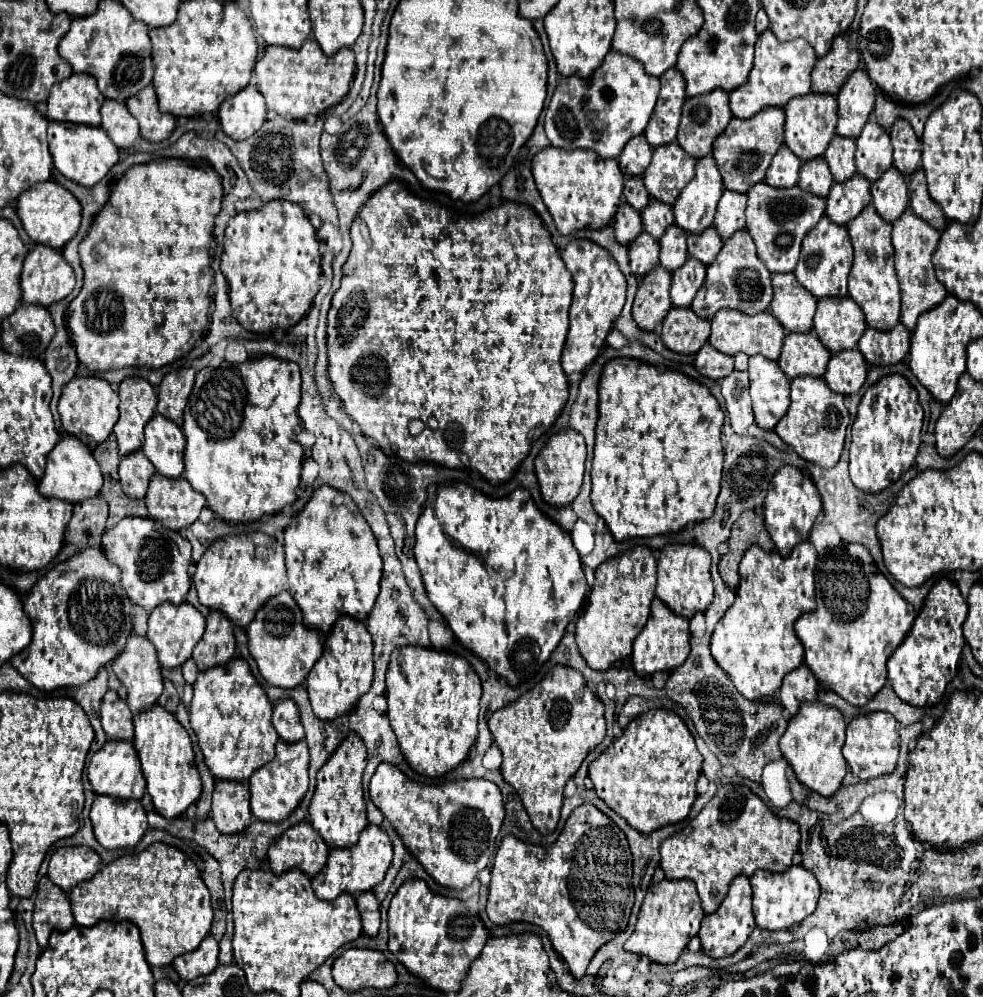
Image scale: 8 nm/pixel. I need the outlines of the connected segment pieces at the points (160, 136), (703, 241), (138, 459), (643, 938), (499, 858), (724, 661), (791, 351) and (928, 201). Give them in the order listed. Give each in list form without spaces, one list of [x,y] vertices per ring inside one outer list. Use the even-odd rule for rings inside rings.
[[[153,85],[141,89],[133,99],[127,99],[125,103],[131,115],[139,121],[141,137],[149,141],[163,141],[173,133],[175,117],[159,111]]]
[[[709,227],[709,231],[703,231],[701,235],[689,235],[687,233],[689,255],[699,259],[705,265],[709,265],[717,257],[721,247],[723,247],[723,241],[721,241],[715,227]]]
[[[135,451],[131,455],[121,457],[119,463],[119,481],[123,487],[123,493],[131,499],[143,499],[147,493],[149,479],[155,475],[155,467],[149,463],[149,459],[143,455],[143,451]]]
[[[663,879],[661,883],[653,883],[645,893],[645,901],[641,905],[635,931],[625,941],[625,951],[647,955],[651,957],[651,961],[657,963],[675,963],[681,951],[687,947],[689,939],[699,933],[703,917],[705,911],[699,903],[699,895],[691,879],[681,879],[681,881]]]
[[[585,803],[569,815],[565,829],[561,831],[561,835],[553,845],[547,847],[529,845],[521,843],[521,839],[513,839],[513,835],[505,835],[501,839],[491,867],[487,915],[495,925],[507,925],[511,921],[527,921],[543,927],[551,937],[555,951],[563,957],[563,961],[567,961],[573,977],[581,979],[595,951],[601,945],[615,939],[621,931],[625,931],[635,901],[631,879],[633,879],[633,859],[625,833],[595,805]]]
[[[811,541],[801,543],[801,547],[793,549],[793,555],[783,557],[777,555],[777,551],[767,553],[761,547],[749,547],[741,559],[739,575],[741,583],[737,587],[737,595],[733,601],[733,607],[721,617],[717,623],[713,637],[711,637],[711,655],[717,661],[717,665],[733,679],[737,691],[755,701],[755,699],[771,699],[775,691],[781,687],[783,677],[797,669],[803,663],[803,647],[801,641],[795,635],[795,621],[816,608],[815,599],[815,569],[817,565],[817,549]]]
[[[811,329],[805,333],[787,333],[777,363],[787,379],[795,379],[799,375],[823,377],[829,357],[831,351],[819,341],[817,333]]]
[[[917,169],[911,177],[909,177],[909,199],[911,199],[911,209],[915,211],[917,217],[925,219],[927,223],[933,223],[935,229],[943,231],[947,219],[941,211],[941,207],[937,207],[937,203],[929,197],[927,191],[927,181],[925,181],[925,173],[921,169]]]

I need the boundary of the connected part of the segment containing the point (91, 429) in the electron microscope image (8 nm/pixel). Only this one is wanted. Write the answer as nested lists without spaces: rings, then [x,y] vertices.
[[[75,377],[71,383],[63,387],[63,395],[59,399],[59,415],[63,429],[75,437],[79,437],[85,445],[97,447],[103,443],[111,431],[113,425],[119,419],[119,395],[117,391],[101,377]]]

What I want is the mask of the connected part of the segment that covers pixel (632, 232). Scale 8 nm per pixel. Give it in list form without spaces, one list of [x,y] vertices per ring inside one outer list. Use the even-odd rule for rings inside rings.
[[[623,203],[615,215],[615,237],[621,245],[629,245],[629,241],[633,241],[641,231],[643,231],[643,223],[641,223],[641,215],[637,209],[629,207],[627,203]]]

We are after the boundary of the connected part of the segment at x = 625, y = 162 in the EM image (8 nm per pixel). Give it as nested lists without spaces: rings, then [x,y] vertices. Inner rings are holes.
[[[643,135],[629,139],[629,143],[625,145],[625,151],[621,151],[621,155],[619,155],[621,171],[629,177],[641,175],[651,161],[651,153],[653,153],[653,147],[647,143],[647,139]]]

